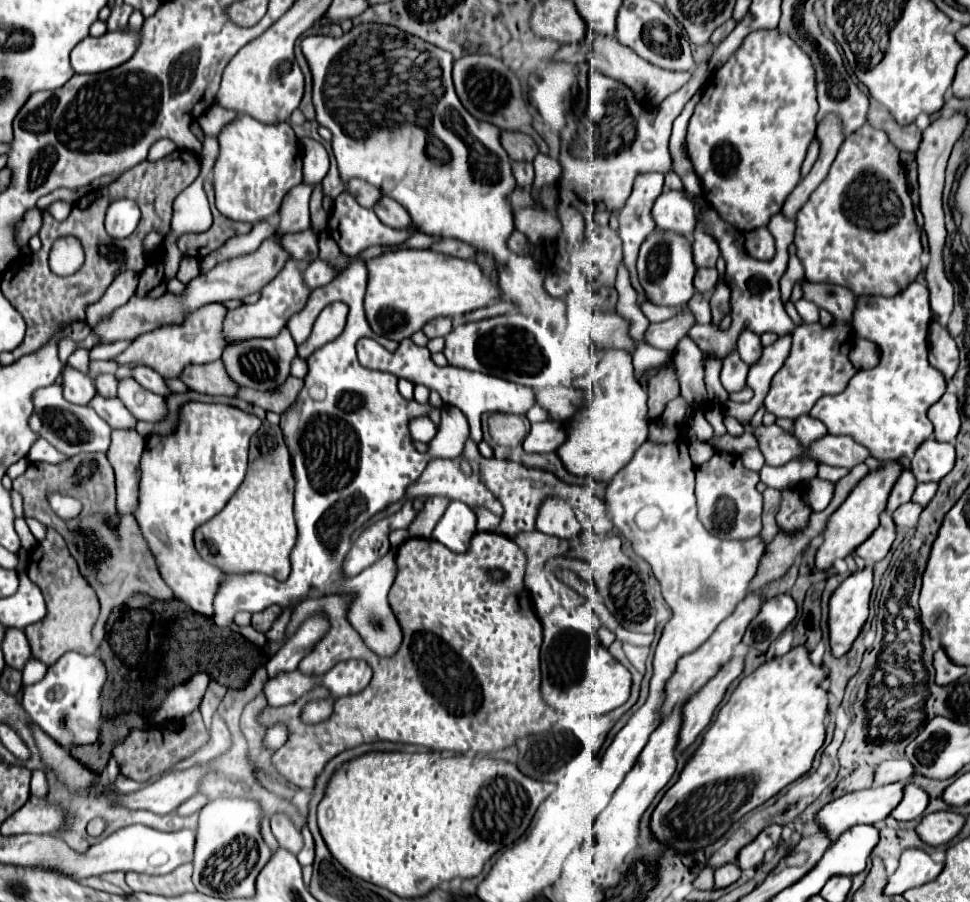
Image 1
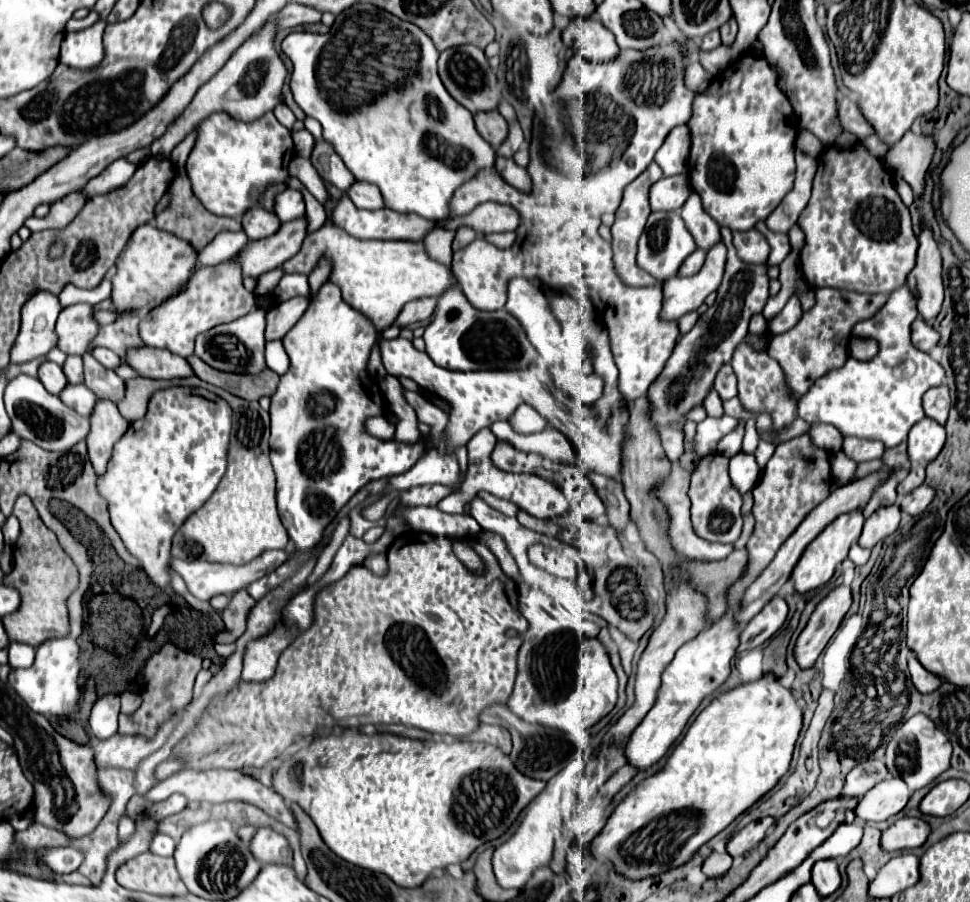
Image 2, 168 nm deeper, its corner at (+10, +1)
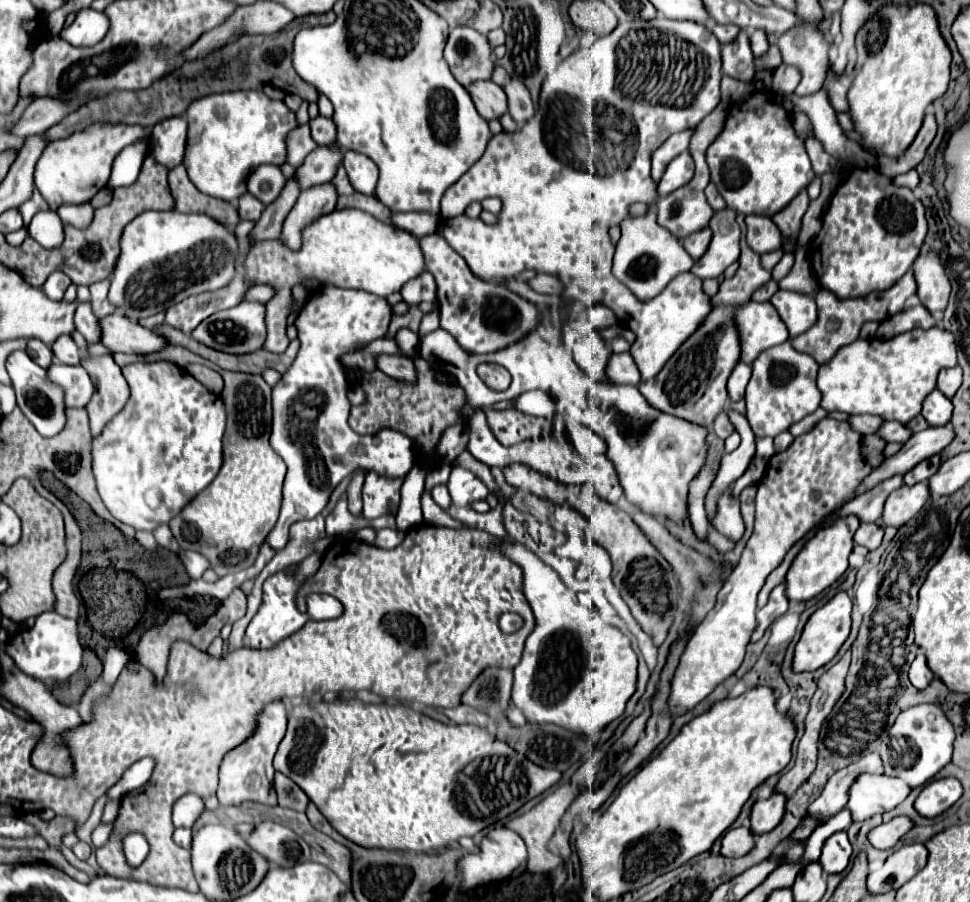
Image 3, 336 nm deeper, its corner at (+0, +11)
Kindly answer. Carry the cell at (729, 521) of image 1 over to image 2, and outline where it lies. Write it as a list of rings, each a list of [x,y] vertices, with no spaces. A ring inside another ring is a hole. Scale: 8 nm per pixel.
[[[711,453],[707,455],[701,465],[691,475],[691,487],[689,487],[689,499],[691,499],[691,521],[693,529],[699,537],[705,541],[719,541],[719,543],[735,543],[741,533],[741,493],[733,487],[729,479],[729,459]]]

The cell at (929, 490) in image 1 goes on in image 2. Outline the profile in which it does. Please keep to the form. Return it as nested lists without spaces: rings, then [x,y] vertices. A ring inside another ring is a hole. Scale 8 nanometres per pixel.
[[[913,467],[913,469],[909,471],[909,475],[907,475],[903,481],[899,481],[899,485],[897,485],[897,495],[899,495],[899,499],[905,497],[909,491],[917,489],[923,481],[925,481],[925,467]]]

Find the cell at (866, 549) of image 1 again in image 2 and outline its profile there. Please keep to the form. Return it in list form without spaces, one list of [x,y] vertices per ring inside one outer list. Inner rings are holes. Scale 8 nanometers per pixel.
[[[899,503],[889,507],[879,507],[863,525],[863,533],[859,537],[861,547],[875,547],[875,543],[883,541],[887,535],[891,535],[901,521],[901,507]]]

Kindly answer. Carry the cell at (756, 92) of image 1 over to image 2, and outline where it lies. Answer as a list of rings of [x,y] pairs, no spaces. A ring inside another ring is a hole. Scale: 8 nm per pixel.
[[[741,57],[721,75],[717,75],[705,93],[699,93],[693,103],[693,117],[687,123],[691,131],[691,155],[689,155],[689,179],[693,191],[699,193],[705,211],[731,231],[753,229],[757,221],[765,221],[767,215],[783,201],[793,189],[795,159],[793,143],[797,135],[795,113],[789,99],[777,87],[777,71],[763,59]]]

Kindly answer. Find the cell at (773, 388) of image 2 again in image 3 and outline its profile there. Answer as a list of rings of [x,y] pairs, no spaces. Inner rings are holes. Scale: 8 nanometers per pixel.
[[[789,341],[761,351],[751,367],[753,375],[745,391],[745,403],[747,419],[755,435],[775,437],[819,407],[821,393],[815,385],[819,365],[807,353],[795,351]]]

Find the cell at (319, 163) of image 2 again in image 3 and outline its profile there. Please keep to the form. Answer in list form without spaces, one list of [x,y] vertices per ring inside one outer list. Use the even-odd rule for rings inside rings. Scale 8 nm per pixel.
[[[319,115],[317,119],[309,121],[309,127],[311,127],[311,137],[315,139],[315,143],[319,147],[337,145],[337,129],[335,129],[333,119],[327,119],[327,117]]]

